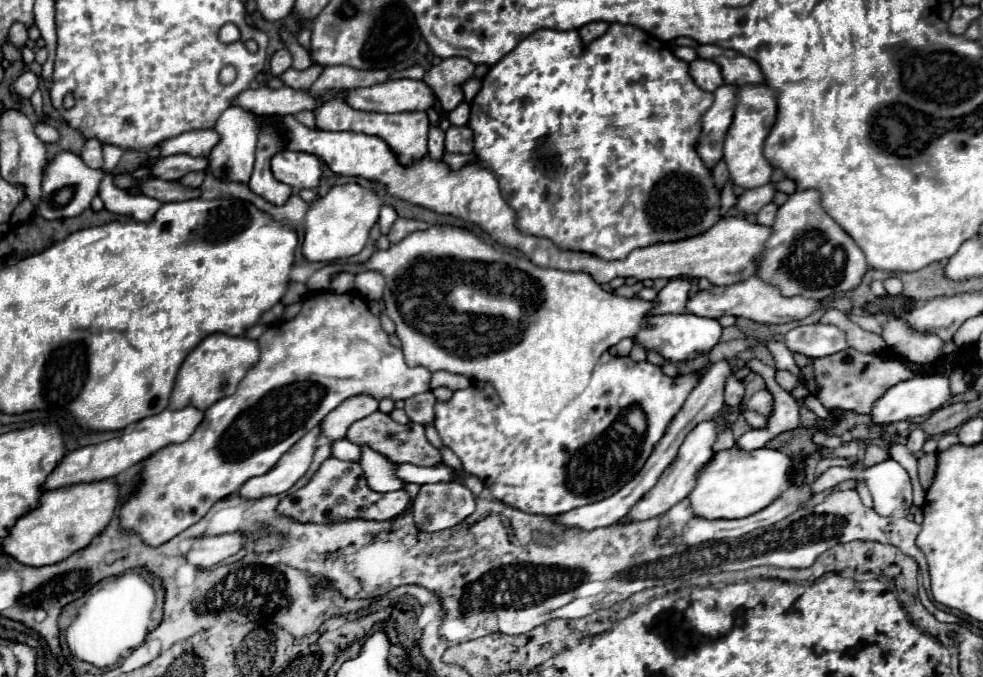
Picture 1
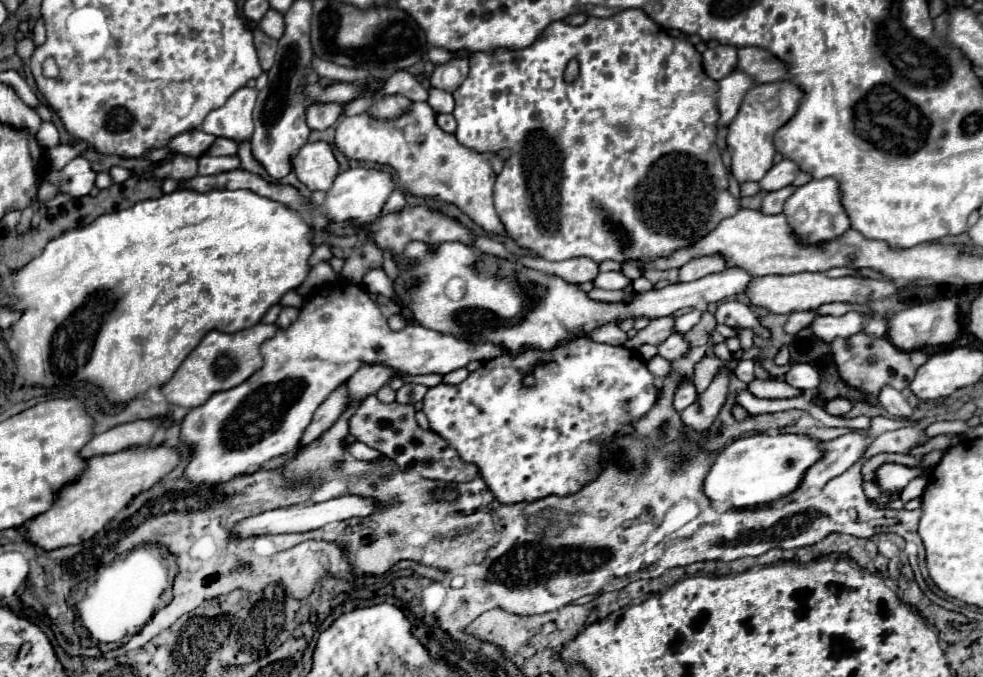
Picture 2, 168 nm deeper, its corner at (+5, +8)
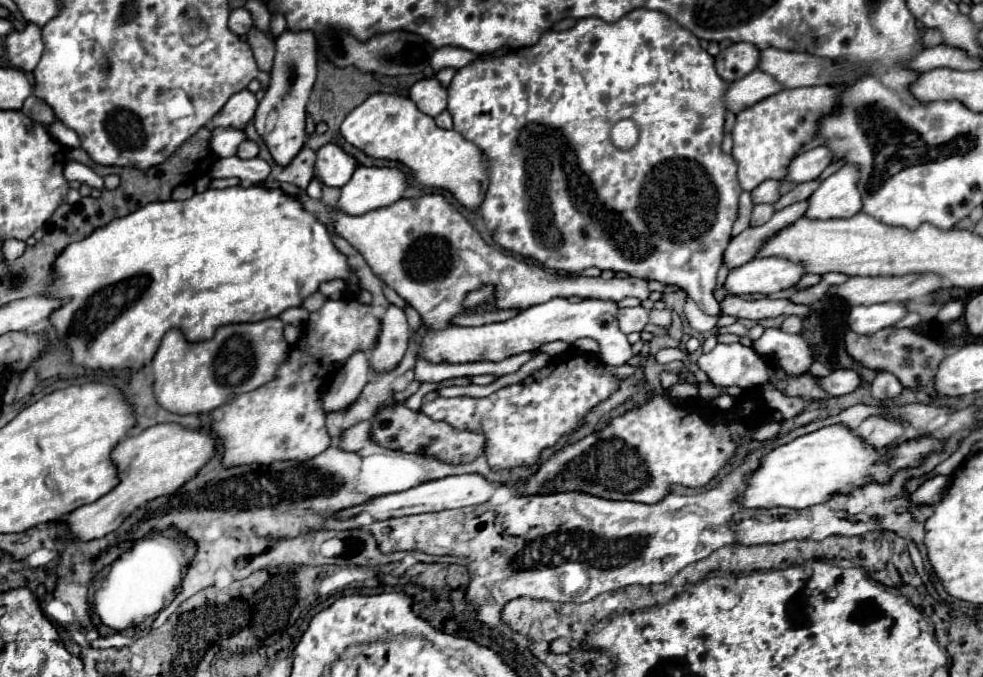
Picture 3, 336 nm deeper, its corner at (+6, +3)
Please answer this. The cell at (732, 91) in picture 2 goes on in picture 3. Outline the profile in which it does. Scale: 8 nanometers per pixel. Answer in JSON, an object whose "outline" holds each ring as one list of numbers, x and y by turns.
{"outline":[[755,69,749,75,745,75,743,79,733,81,729,85,729,91,725,95,725,105,729,111,741,113,743,109,747,109,779,91,783,91,783,85,775,77,769,77,769,73]]}

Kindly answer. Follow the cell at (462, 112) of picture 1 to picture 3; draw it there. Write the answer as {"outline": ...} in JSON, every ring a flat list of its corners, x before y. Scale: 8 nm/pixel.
{"outline":[[421,79,409,89,409,99,427,115,435,117,447,109,447,89,437,79]]}

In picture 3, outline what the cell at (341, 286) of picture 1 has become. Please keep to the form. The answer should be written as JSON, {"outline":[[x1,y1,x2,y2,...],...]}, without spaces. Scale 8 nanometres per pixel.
{"outline":[[227,187,227,189,207,189,205,193,197,193,191,199,185,201,159,201,159,203,149,203,121,219,113,219,105,227,95,229,89,237,83,241,71,243,55,261,53,265,55,271,55,281,49,289,51,297,59,299,71,299,69,303,63,303,61,309,57,309,51,315,53,325,57,327,59,341,69,343,73,349,73,361,83,367,91,369,123,369,129,367,133,371,141,369,145,363,149,363,161,343,161,337,169,329,181,329,189,341,205,341,211,339,217,327,229,325,229,323,251,323,251,321,263,321,267,317,277,317,289,307,297,307,303,303,305,297,313,295,321,283,333,281,333,279,343,279,349,281,353,271,347,263,347,255,343,255,331,241,331,235,327,227,309,211,303,209,301,201,285,193,283,189,269,189,269,187]]}

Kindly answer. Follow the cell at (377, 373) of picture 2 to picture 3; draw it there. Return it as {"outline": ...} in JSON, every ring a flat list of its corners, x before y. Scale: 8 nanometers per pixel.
{"outline":[[389,305,383,315,383,329,375,349,369,353,369,363,378,373,394,369,407,351,411,329,403,309]]}

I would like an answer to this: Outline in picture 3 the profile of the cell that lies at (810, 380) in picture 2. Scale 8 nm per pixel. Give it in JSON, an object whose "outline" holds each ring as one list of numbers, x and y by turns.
{"outline":[[837,369,829,377,821,377,821,387,831,397,853,393,859,385,861,385,861,377,853,369]]}

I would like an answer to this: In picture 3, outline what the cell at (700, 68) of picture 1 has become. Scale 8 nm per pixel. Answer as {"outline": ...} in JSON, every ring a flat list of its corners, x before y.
{"outline":[[735,43,723,49,715,57,717,73,727,81,733,83,745,75,749,75,759,65,759,49,753,43]]}

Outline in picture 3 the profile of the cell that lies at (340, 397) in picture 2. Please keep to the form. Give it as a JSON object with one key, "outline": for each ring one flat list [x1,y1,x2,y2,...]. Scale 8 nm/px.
{"outline":[[357,351,345,361,345,365,333,375,329,389,323,397,323,409,325,411,339,411,351,403,357,401,363,387,369,381,371,365,369,365,369,353]]}

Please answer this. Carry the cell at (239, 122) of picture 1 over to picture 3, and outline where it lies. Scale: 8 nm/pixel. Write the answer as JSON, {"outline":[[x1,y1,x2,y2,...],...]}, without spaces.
{"outline":[[243,89,235,93,225,107,211,119,215,127,243,127,249,119,253,119,253,113,257,109,257,99,249,89]]}

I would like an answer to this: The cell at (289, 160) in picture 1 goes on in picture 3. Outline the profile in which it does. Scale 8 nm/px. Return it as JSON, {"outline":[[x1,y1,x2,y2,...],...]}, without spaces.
{"outline":[[329,143,317,151,315,177,329,187,343,187,351,179,357,165,355,157,345,153,339,145]]}

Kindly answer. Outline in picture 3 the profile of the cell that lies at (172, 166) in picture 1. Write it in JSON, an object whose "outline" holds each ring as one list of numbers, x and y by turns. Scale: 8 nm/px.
{"outline":[[243,141,243,143,239,145,237,157,241,157,241,159,253,159,253,157,257,157,257,155,259,155,259,145,257,145,257,143,253,143,253,141]]}

